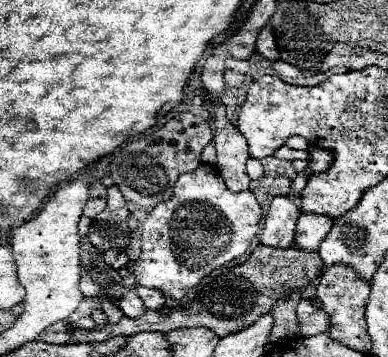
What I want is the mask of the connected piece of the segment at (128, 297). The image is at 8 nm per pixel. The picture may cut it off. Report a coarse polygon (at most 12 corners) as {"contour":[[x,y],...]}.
{"contour":[[128,291],[118,301],[126,317],[146,313],[142,299]]}

